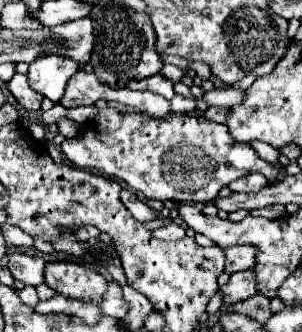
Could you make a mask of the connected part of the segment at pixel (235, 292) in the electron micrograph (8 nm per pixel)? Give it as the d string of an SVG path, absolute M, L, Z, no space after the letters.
M253 270L237 272L235 276L229 278L229 282L225 286L219 288L219 292L223 294L223 304L235 304L235 302L247 300L249 296L257 294L257 284L255 284L255 278L253 278Z

